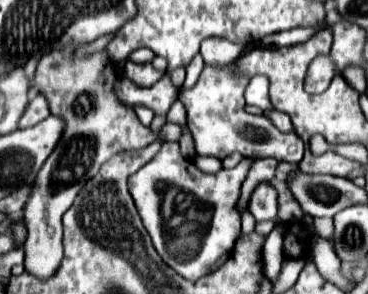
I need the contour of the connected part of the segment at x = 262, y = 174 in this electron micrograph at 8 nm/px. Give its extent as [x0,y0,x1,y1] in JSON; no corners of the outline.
[239,157,279,211]

